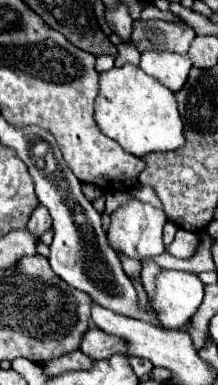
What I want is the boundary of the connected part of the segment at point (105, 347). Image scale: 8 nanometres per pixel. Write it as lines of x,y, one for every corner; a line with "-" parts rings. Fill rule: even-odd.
93,326
83,336
81,350
93,360
101,360
113,354
125,354
125,342
121,342
121,338
111,338
111,334
105,334

